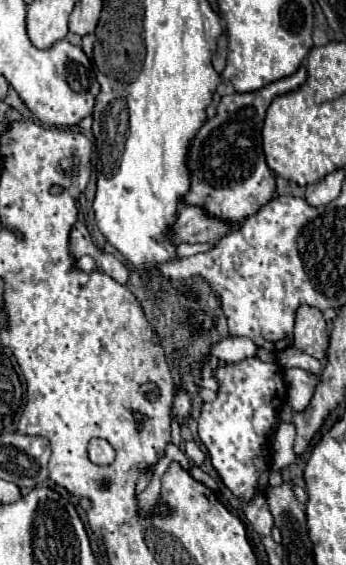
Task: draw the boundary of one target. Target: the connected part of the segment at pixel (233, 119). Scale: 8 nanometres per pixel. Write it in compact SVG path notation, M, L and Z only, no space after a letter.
M305 64L283 80L277 80L257 92L223 96L217 106L217 116L207 120L197 132L189 150L191 190L185 196L185 204L201 204L207 214L227 222L243 222L265 206L275 192L275 176L271 174L263 146L261 128L269 104L283 94L297 90L307 78Z

